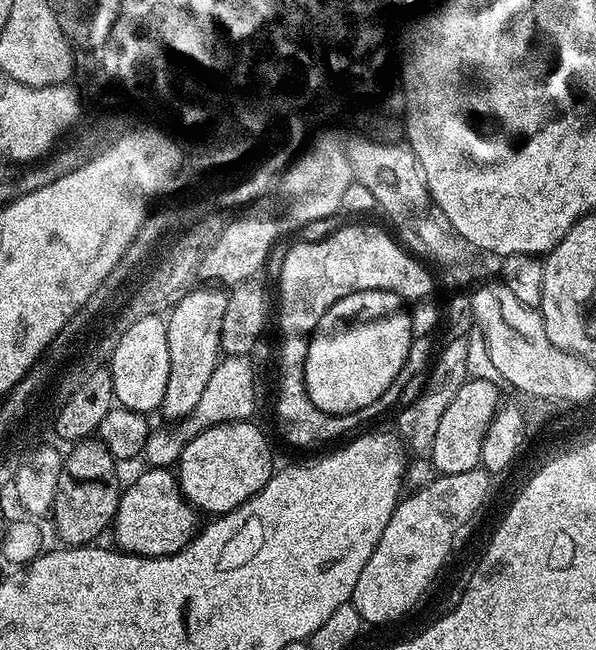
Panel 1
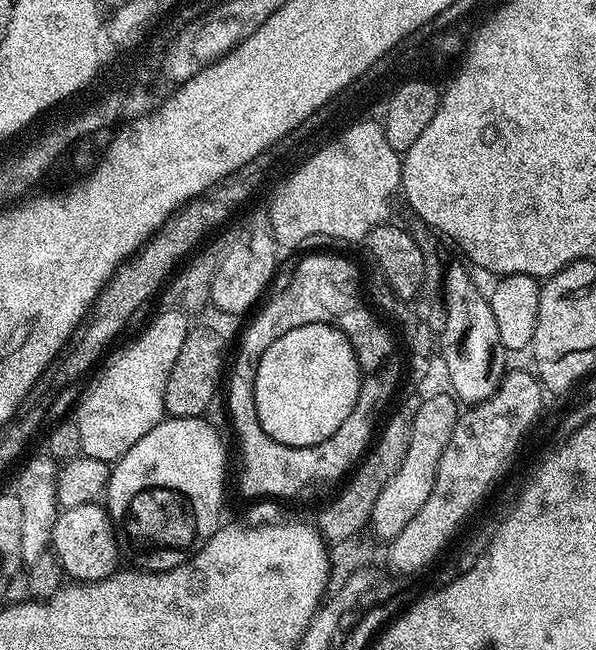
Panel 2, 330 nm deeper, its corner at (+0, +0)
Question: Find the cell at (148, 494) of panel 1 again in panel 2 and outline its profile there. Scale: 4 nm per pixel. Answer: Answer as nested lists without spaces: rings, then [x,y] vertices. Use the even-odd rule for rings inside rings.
[[[100,502],[63,509],[54,522],[50,550],[64,568],[65,577],[81,584],[98,582],[113,576],[122,564],[118,529],[108,517],[107,507]]]

